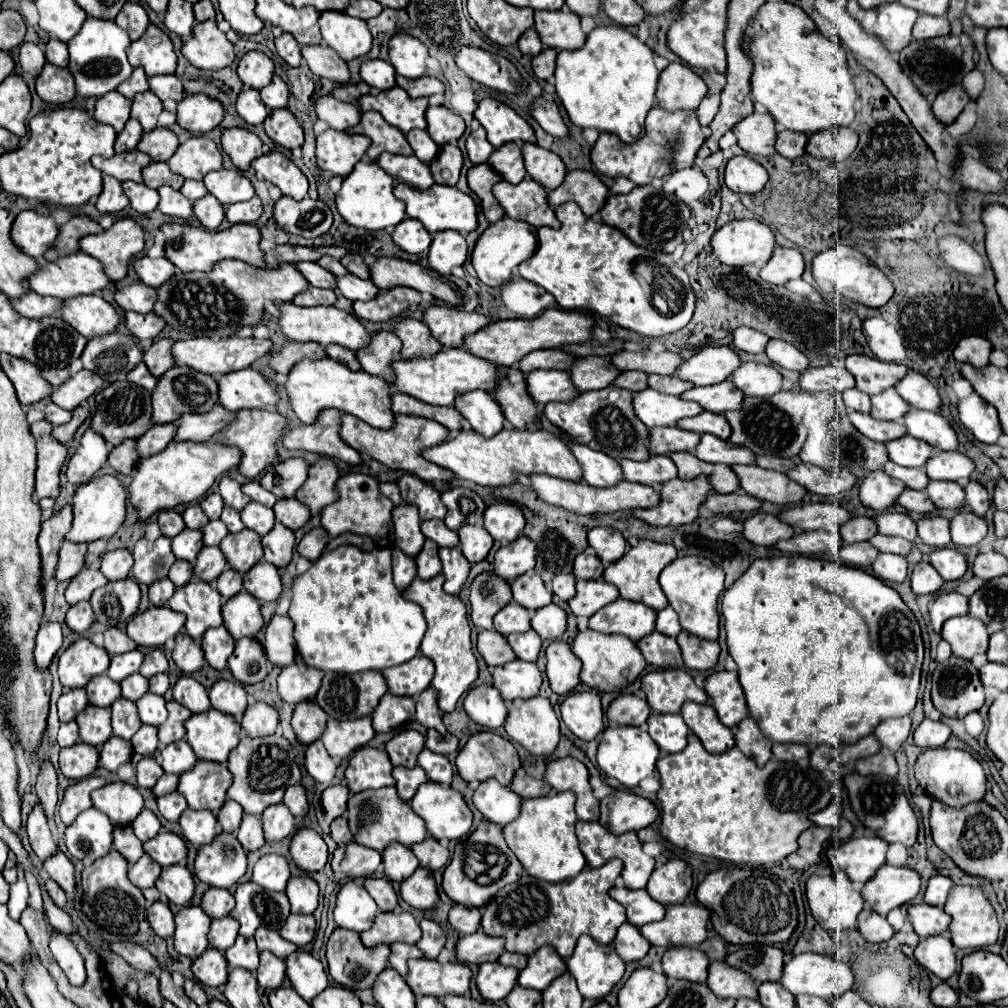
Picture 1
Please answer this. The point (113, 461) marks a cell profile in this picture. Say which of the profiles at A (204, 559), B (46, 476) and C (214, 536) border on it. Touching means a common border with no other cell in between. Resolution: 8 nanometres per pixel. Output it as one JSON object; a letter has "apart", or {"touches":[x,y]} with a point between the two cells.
{"A":"apart","B":"apart","C":"apart"}

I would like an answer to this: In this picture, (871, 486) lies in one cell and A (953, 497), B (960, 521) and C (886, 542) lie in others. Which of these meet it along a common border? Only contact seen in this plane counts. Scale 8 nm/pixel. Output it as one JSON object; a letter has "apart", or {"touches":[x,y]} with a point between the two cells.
{"A":"apart","B":"apart","C":"apart"}

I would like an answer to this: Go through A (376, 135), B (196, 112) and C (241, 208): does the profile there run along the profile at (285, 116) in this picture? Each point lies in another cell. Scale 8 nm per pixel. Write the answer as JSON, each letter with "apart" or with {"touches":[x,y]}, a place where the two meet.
{"A":"apart","B":"apart","C":"apart"}

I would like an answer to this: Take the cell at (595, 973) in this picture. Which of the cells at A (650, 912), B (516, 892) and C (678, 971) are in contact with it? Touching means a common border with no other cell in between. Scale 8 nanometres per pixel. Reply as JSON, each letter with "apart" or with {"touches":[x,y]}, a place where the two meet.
{"A":"apart","B":{"touches":[592,938]},"C":"apart"}

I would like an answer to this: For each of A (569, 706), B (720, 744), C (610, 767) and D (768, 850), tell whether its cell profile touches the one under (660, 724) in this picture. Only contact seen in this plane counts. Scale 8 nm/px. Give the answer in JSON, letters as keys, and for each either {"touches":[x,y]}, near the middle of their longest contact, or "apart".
{"A":"apart","B":{"touches":[684,721]},"C":{"touches":[651,738]},"D":{"touches":[683,748]}}

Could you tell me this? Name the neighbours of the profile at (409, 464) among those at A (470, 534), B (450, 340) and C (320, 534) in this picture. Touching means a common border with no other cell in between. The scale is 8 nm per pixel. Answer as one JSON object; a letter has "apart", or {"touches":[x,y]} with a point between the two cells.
{"A":"apart","B":"apart","C":"apart"}

